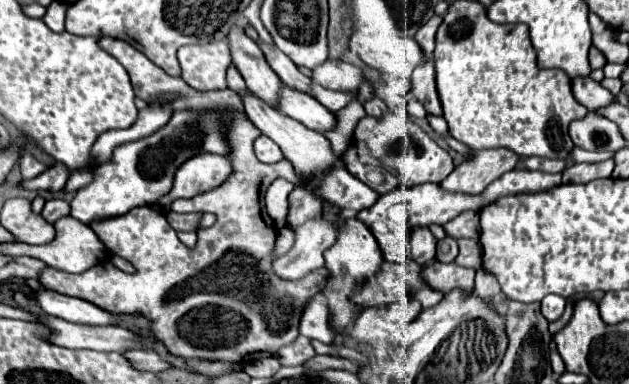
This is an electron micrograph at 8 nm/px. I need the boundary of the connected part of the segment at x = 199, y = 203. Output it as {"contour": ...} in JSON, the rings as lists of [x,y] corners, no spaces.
{"contour":[[[101,38],[99,44],[103,50],[107,50],[111,56],[115,56],[123,64],[123,68],[129,72],[135,96],[143,98],[145,102],[157,94],[163,94],[163,92],[179,92],[181,98],[171,102],[171,106],[175,110],[181,110],[181,108],[219,108],[221,110],[223,104],[231,104],[233,108],[237,108],[233,114],[229,114],[229,130],[227,130],[227,136],[231,142],[231,152],[235,152],[235,170],[227,178],[227,182],[223,186],[219,186],[217,190],[211,190],[207,194],[201,194],[201,196],[195,196],[189,200],[173,202],[171,210],[179,212],[179,214],[213,212],[217,216],[215,226],[199,230],[201,234],[199,234],[195,248],[187,248],[185,244],[181,244],[175,230],[169,226],[167,218],[161,212],[155,212],[149,206],[133,208],[125,216],[109,218],[105,222],[95,222],[95,224],[91,224],[91,228],[93,228],[93,232],[97,232],[99,240],[105,242],[105,246],[111,254],[127,258],[135,266],[135,270],[137,270],[135,274],[123,274],[113,264],[105,264],[105,262],[95,264],[93,268],[89,268],[81,274],[71,274],[71,272],[63,272],[63,270],[45,266],[39,274],[39,282],[45,288],[55,290],[59,294],[67,294],[67,296],[75,296],[75,298],[93,302],[95,306],[101,306],[103,310],[107,310],[111,314],[137,314],[137,312],[143,314],[151,322],[153,336],[173,356],[181,356],[183,360],[199,358],[199,360],[211,360],[211,362],[223,360],[223,362],[245,364],[245,362],[253,360],[255,356],[263,356],[263,354],[275,356],[279,352],[279,348],[291,344],[299,336],[299,322],[301,322],[301,314],[303,314],[305,306],[309,304],[309,300],[313,296],[323,292],[325,280],[329,278],[327,268],[315,270],[301,280],[285,280],[273,272],[273,250],[275,250],[277,232],[275,232],[273,220],[266,212],[265,193],[275,178],[285,178],[287,182],[293,182],[293,186],[301,186],[301,178],[297,176],[297,172],[293,170],[293,164],[289,164],[289,160],[277,162],[273,166],[257,160],[257,156],[253,152],[253,140],[259,136],[259,130],[253,124],[249,124],[249,118],[241,106],[241,98],[237,92],[227,88],[227,90],[217,90],[211,94],[193,94],[193,90],[189,90],[185,86],[185,82],[181,82],[181,78],[173,78],[173,76],[165,74],[143,52],[135,50],[129,42],[117,40],[117,38]]]}

